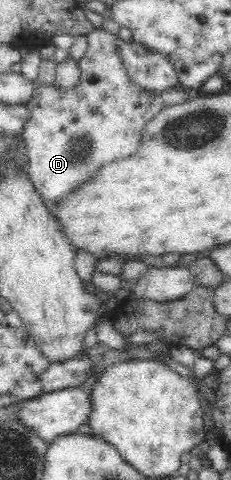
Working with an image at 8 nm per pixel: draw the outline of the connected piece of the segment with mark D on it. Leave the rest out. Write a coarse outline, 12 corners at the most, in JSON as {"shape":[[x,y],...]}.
{"shape":[[89,31],[71,90],[36,83],[26,171],[55,203],[193,93],[141,90]]}

